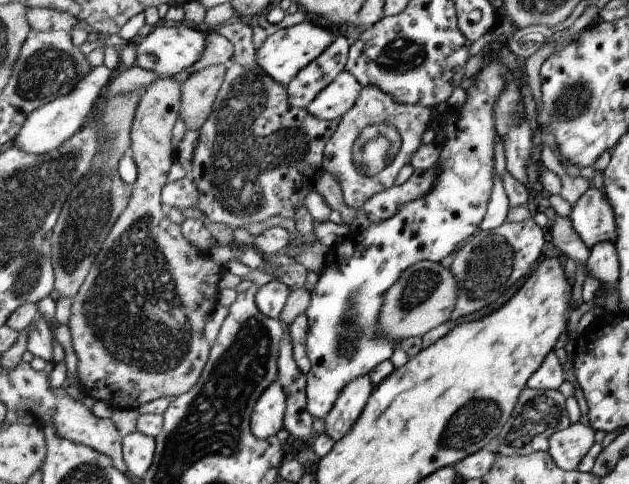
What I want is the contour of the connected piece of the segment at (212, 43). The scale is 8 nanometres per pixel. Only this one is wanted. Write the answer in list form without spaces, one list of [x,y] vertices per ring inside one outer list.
[[[208,31],[207,48],[205,48],[201,60],[199,60],[193,68],[189,68],[189,70],[185,70],[185,72],[173,76],[173,78],[175,78],[177,82],[185,83],[185,80],[187,80],[193,72],[197,72],[197,70],[203,70],[203,68],[209,68],[209,66],[219,66],[219,64],[228,65],[231,58],[234,57],[234,52],[235,45],[234,42],[231,42],[231,39],[223,36],[221,33],[217,34],[216,32]]]

